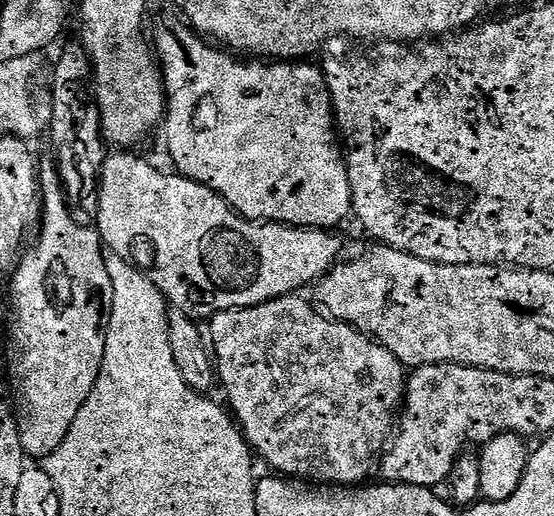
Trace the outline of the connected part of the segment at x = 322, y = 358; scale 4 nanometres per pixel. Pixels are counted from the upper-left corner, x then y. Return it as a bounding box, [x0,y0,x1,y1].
[208,296,407,487]

